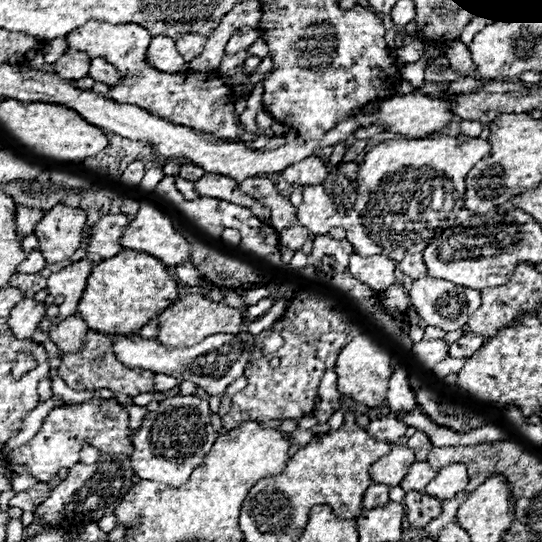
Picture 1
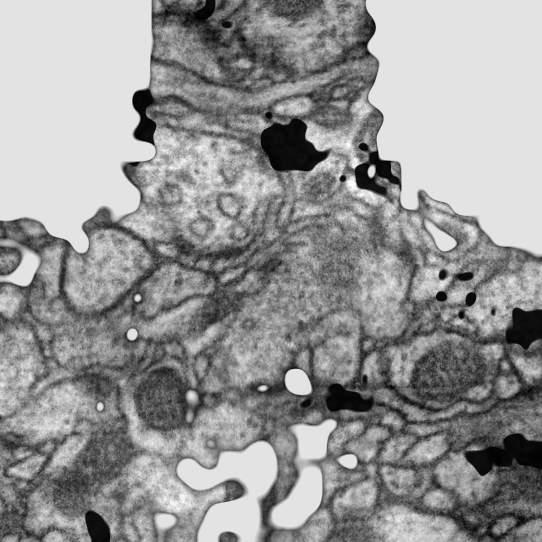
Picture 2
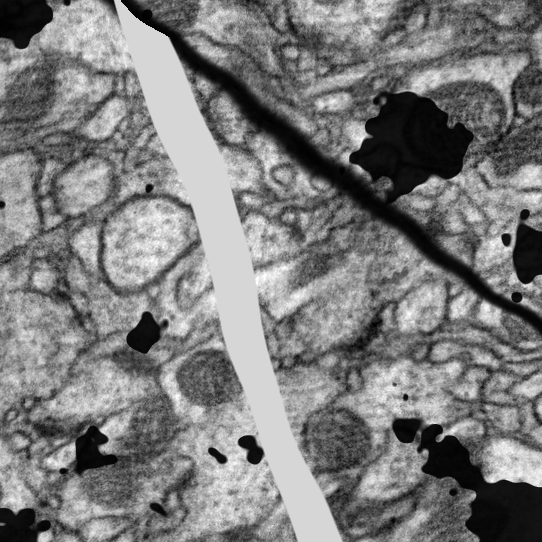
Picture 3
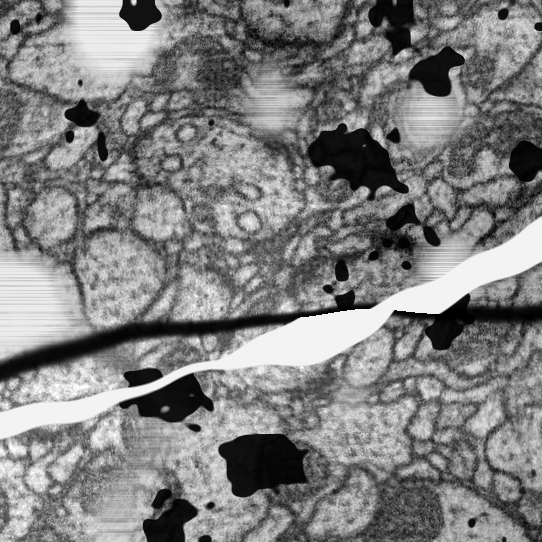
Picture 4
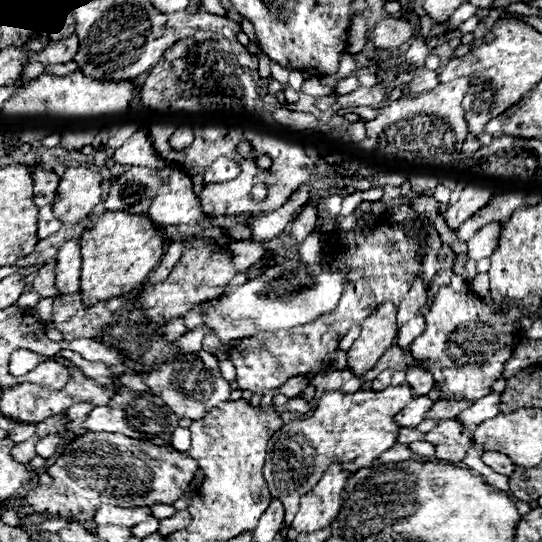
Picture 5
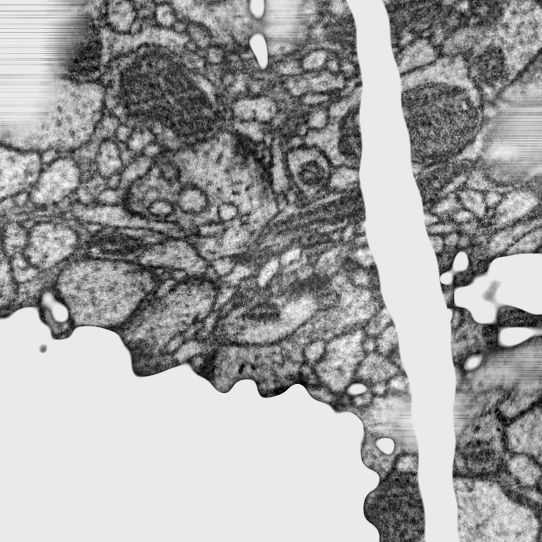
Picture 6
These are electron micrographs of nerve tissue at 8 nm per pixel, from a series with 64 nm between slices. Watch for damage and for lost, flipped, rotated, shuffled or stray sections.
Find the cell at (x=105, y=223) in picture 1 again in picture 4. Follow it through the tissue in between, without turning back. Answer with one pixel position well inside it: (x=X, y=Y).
(x=117, y=207)

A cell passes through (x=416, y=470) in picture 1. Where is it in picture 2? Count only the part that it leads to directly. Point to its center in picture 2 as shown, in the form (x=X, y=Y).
(x=399, y=444)

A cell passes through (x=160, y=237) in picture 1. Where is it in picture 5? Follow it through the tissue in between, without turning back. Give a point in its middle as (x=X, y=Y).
(x=175, y=203)

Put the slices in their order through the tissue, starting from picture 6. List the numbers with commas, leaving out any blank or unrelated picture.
6, 5, 4, 3, 2, 1

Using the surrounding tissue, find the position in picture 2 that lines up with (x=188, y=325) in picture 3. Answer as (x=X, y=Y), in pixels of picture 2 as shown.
(x=144, y=344)

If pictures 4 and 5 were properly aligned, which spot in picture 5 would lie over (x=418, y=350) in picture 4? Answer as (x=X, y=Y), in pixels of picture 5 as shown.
(x=417, y=345)

